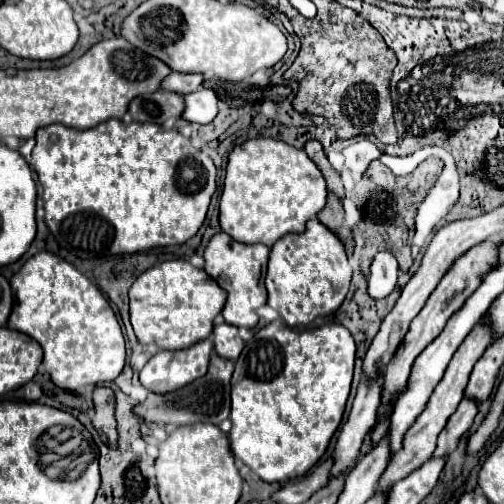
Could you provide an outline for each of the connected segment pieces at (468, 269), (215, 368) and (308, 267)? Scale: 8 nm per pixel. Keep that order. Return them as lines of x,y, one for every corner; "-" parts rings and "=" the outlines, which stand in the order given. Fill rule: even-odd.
485,241
473,249
469,249
465,255
461,255
453,267
445,273
445,277
439,281
437,289
431,293
431,297
427,299
425,307
419,311
419,315
411,321
409,325
409,331
405,335
405,341
399,345
397,353
393,355
393,361
389,361
389,365
385,365
383,369
383,375
385,375
385,391
383,391
383,399
381,399
381,407
379,407
379,413
385,415
389,411
389,399
393,393
401,391
409,379
409,373
411,373
411,367
413,367
413,361
417,359
417,355
443,331
447,319
457,311
461,309
461,305
465,303
465,299
481,285
481,279
493,269
493,265
497,263
497,243
499,241
=
213,353
209,361
209,369
205,377
191,381
185,389
177,389
177,393
149,393
143,403
133,407
133,415
147,423
171,423
171,425
189,425
189,423
213,423
219,425
229,417
231,401
229,401
229,379
233,373
233,361
219,357
=
317,219
307,221
307,229
297,235
281,237
269,255
265,287
271,305
289,327
309,325
319,315
329,315
339,309
351,283
351,265
343,243
335,233
329,233

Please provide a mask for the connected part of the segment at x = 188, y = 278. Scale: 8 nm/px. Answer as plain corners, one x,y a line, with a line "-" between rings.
173,259
165,261
160,265
147,269
137,277
137,281
131,285
131,325
139,339
139,343
149,345
155,343
159,349
179,351
195,345
201,339
207,339
213,331
213,319
217,313
221,313
225,305
227,293
217,285
213,277
209,277
203,269
195,269
189,261

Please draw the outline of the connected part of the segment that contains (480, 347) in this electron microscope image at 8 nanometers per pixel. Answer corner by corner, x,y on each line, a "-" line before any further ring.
479,321
479,325
473,329
473,333
469,333
469,337
465,337
465,341
459,345
457,353
453,355
453,361
447,365
447,371
445,371
445,377
437,383
437,389
433,391
433,397
429,397
429,405
425,405
421,417
417,417
417,421
413,423
413,427
407,429
405,437
403,437
403,445
401,449
393,455
389,467
385,469
381,481
379,481
379,487
377,491
379,493
387,493
397,481
401,481
401,477
407,477
413,469
417,469
417,465
423,465
423,461
427,461
435,449
435,443
437,443
437,435
441,433
441,429
447,425
451,413
457,409
459,401
463,399
463,389
469,381
469,375
471,375
471,369
473,365
477,363
477,359
485,353
485,349
491,345
491,337
489,337
489,325
487,321

